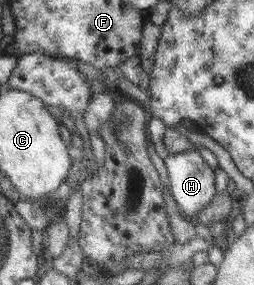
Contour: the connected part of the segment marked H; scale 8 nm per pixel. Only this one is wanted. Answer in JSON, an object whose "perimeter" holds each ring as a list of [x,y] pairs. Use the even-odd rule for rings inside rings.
{"perimeter":[[[196,150],[169,154],[163,161],[173,201],[180,211],[194,218],[216,193],[214,170]]]}

